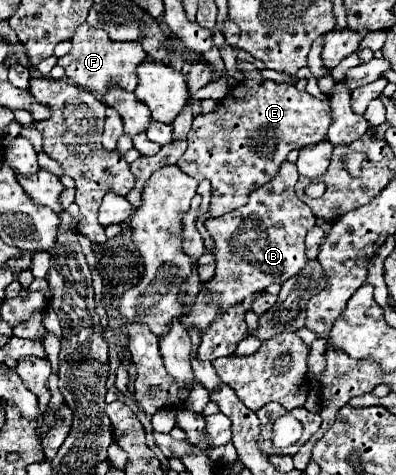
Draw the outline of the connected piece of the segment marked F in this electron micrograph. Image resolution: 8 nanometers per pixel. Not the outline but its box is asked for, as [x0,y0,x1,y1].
[59,23,147,95]

